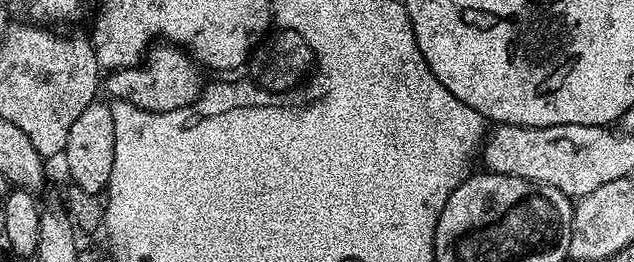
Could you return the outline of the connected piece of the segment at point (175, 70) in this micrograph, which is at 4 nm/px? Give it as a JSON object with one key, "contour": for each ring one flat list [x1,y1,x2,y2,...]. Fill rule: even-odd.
{"contour":[[159,42,148,51,145,59,136,64,134,68,120,68,112,71,106,77,105,92,111,95,112,101,124,100,141,110,150,112,168,112,189,106,205,87,204,73,200,65,191,59,191,55,182,48],[200,72,200,73,199,73]]}

